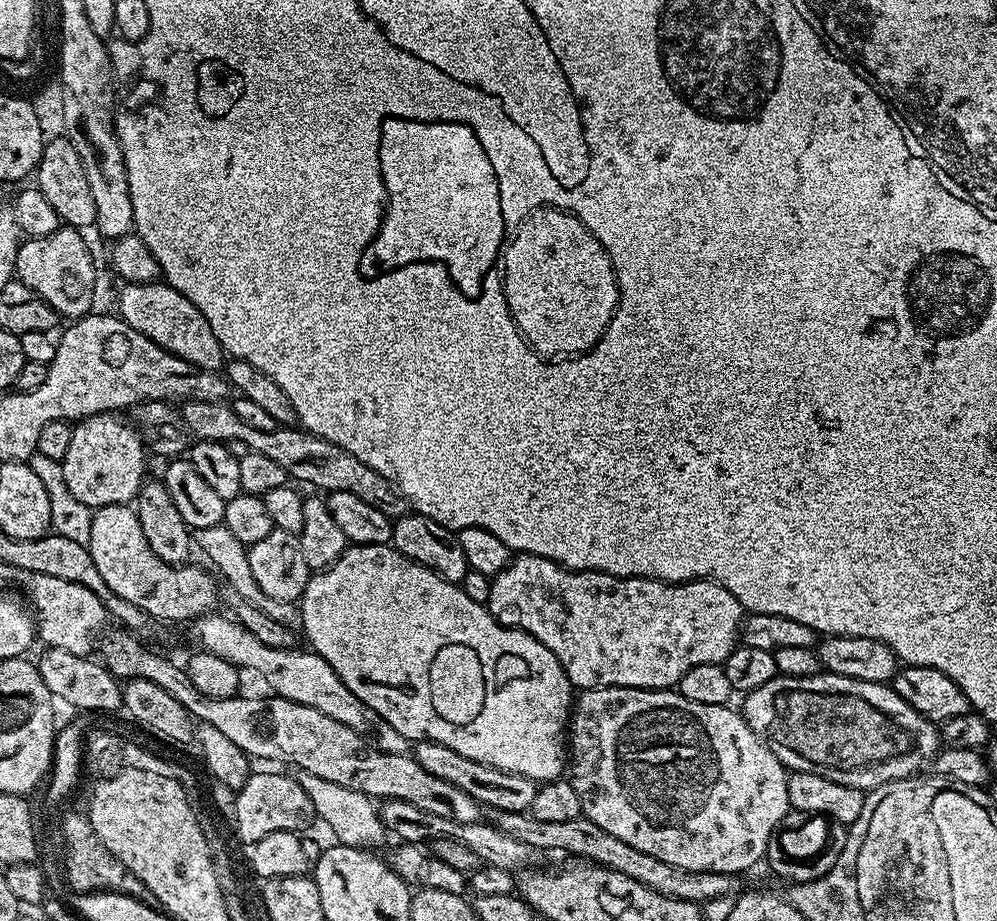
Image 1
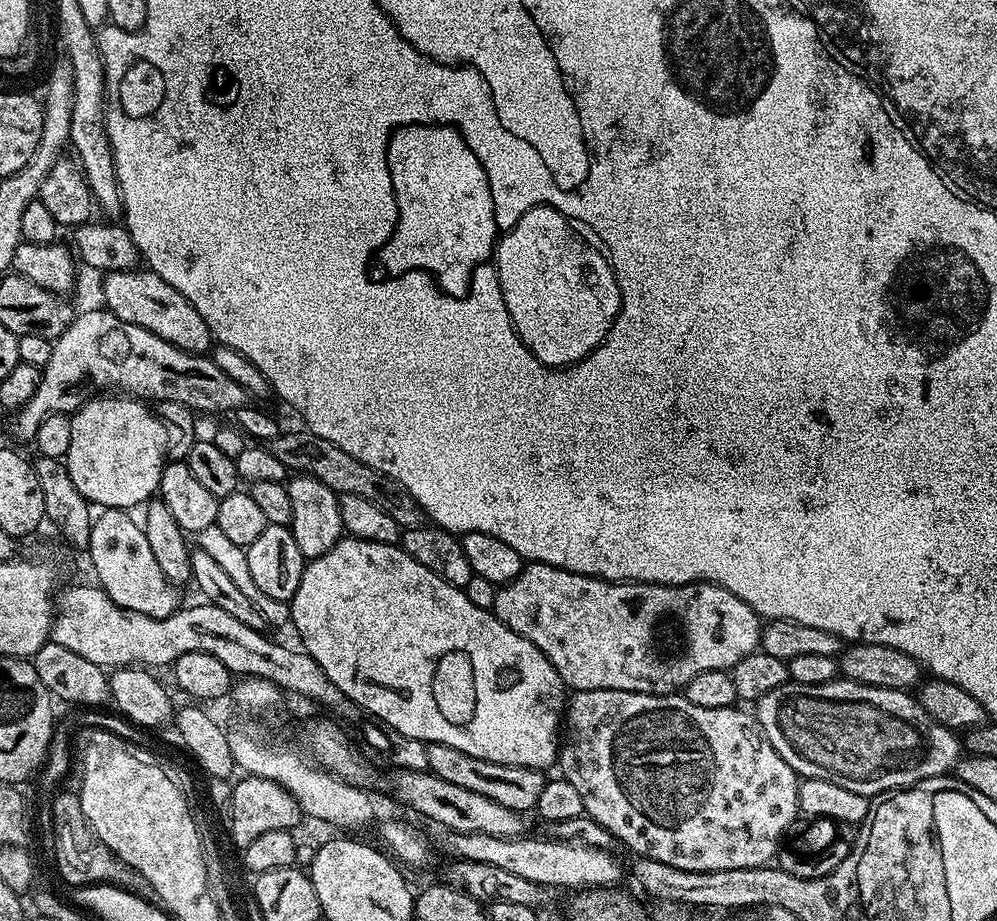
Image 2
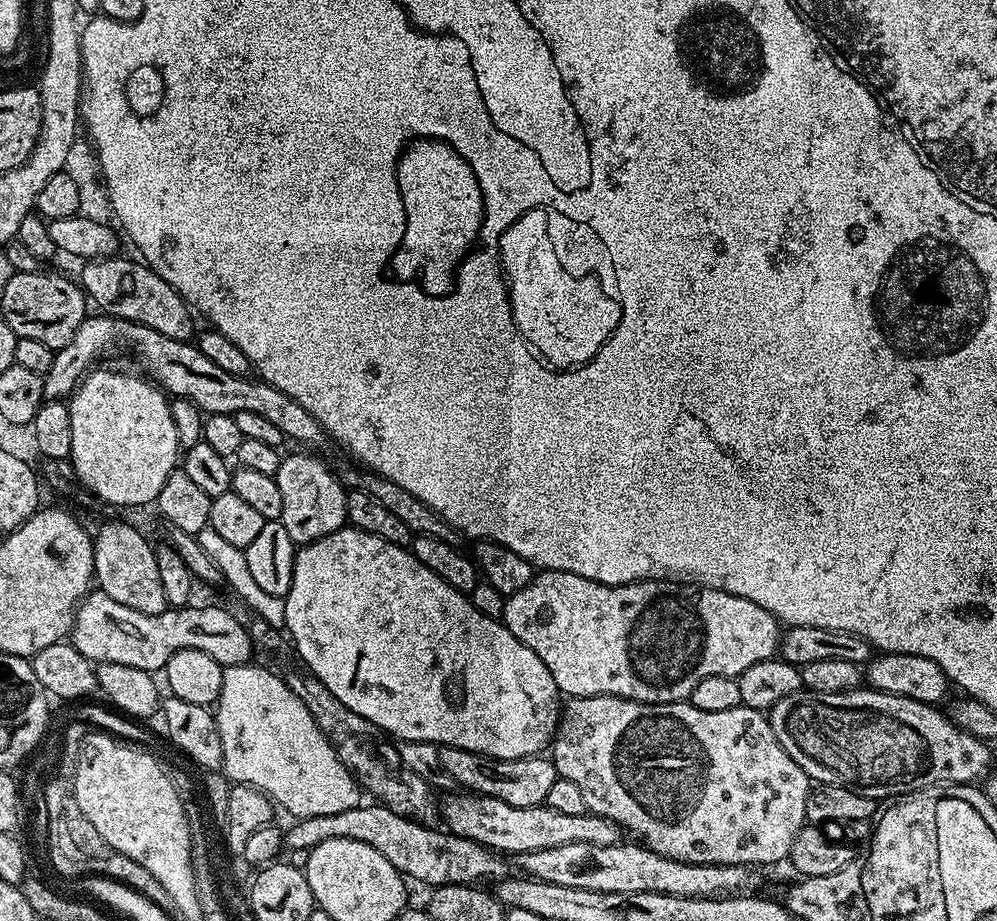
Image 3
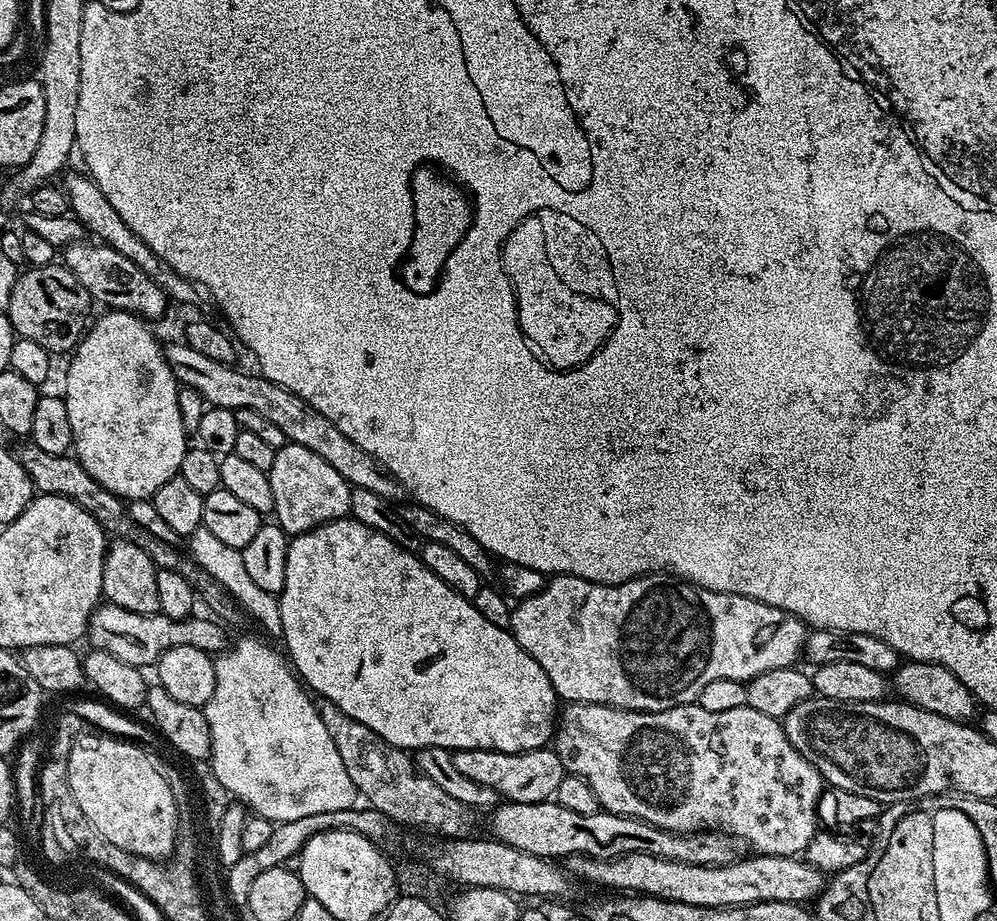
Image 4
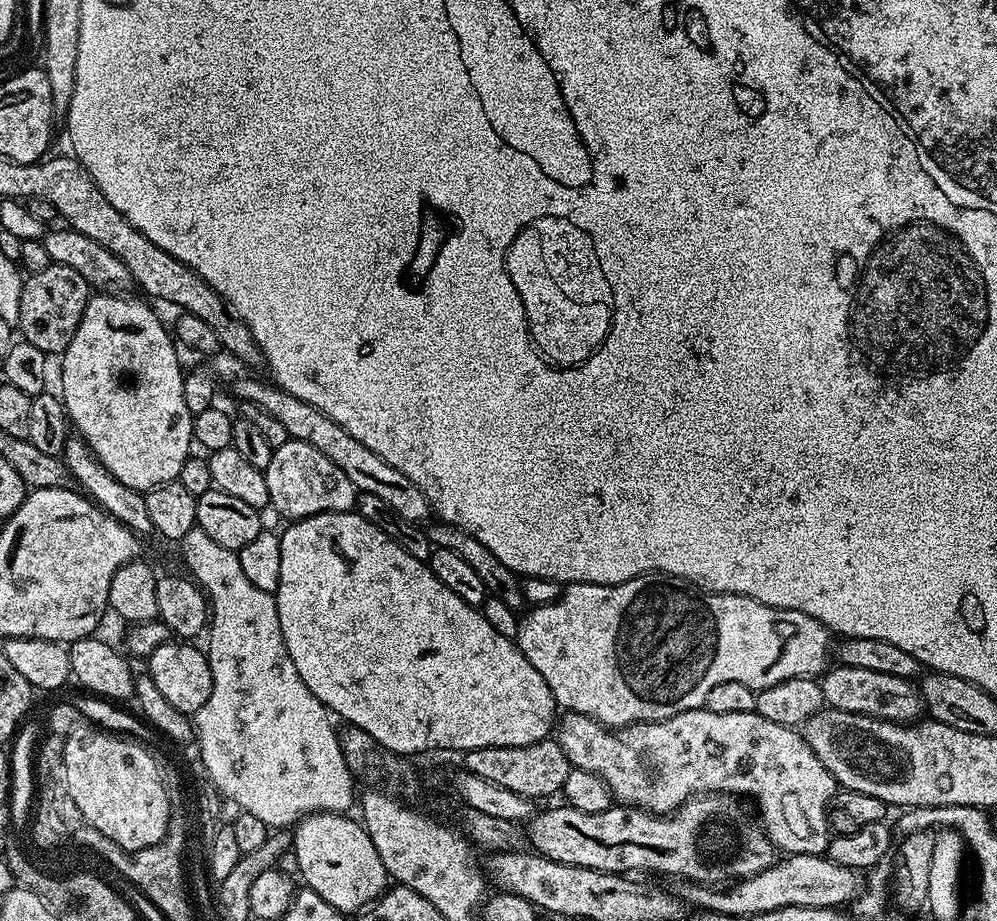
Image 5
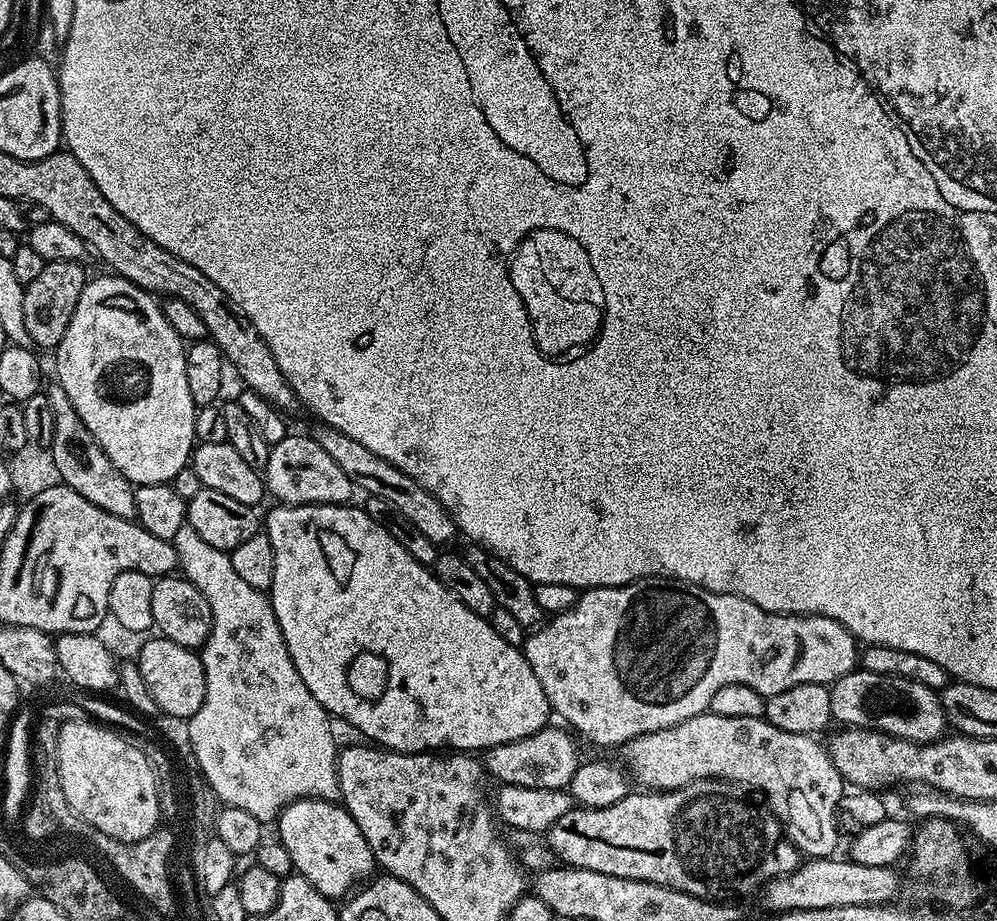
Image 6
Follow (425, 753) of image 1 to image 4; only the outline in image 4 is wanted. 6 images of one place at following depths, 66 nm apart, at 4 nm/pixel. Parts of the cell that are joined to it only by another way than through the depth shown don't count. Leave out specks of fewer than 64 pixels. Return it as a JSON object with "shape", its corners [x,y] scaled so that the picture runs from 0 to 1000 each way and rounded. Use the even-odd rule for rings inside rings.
{"shape":[[[550,810],[527,817],[501,817],[494,812],[459,812],[453,817],[455,833],[479,853],[491,853],[507,870],[515,873],[535,873],[555,868],[560,849],[567,843],[560,819]]]}

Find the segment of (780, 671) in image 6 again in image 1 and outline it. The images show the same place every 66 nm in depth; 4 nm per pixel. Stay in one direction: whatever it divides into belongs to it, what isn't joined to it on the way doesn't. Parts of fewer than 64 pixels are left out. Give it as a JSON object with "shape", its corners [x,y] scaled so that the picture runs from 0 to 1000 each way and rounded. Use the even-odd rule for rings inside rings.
{"shape":[[[529,602],[515,603],[514,609],[504,618],[498,625],[492,626],[491,649],[488,654],[488,662],[501,678],[507,678],[510,682],[523,682],[525,686],[531,686],[564,723],[568,736],[574,742],[575,748],[587,747],[660,747],[674,749],[679,746],[688,732],[696,723],[705,721],[725,721],[732,709],[740,702],[740,696],[744,691],[744,679],[748,672],[748,662],[723,634],[717,634],[714,630],[692,630],[689,632],[667,632],[664,630],[651,630],[645,625],[613,625],[607,621],[575,621],[573,617],[566,617],[554,608],[543,604],[531,604]]]}

